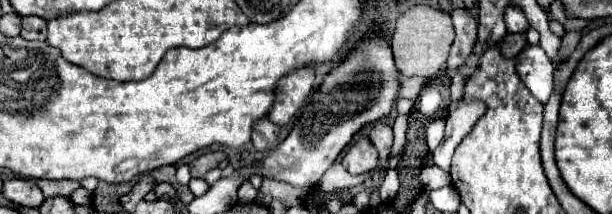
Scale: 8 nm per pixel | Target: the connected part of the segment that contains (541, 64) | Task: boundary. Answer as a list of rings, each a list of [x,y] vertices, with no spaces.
[[[526,46],[518,54],[518,74],[526,88],[532,92],[532,96],[546,106],[552,96],[552,72],[554,62],[546,56],[546,52],[540,46]]]

